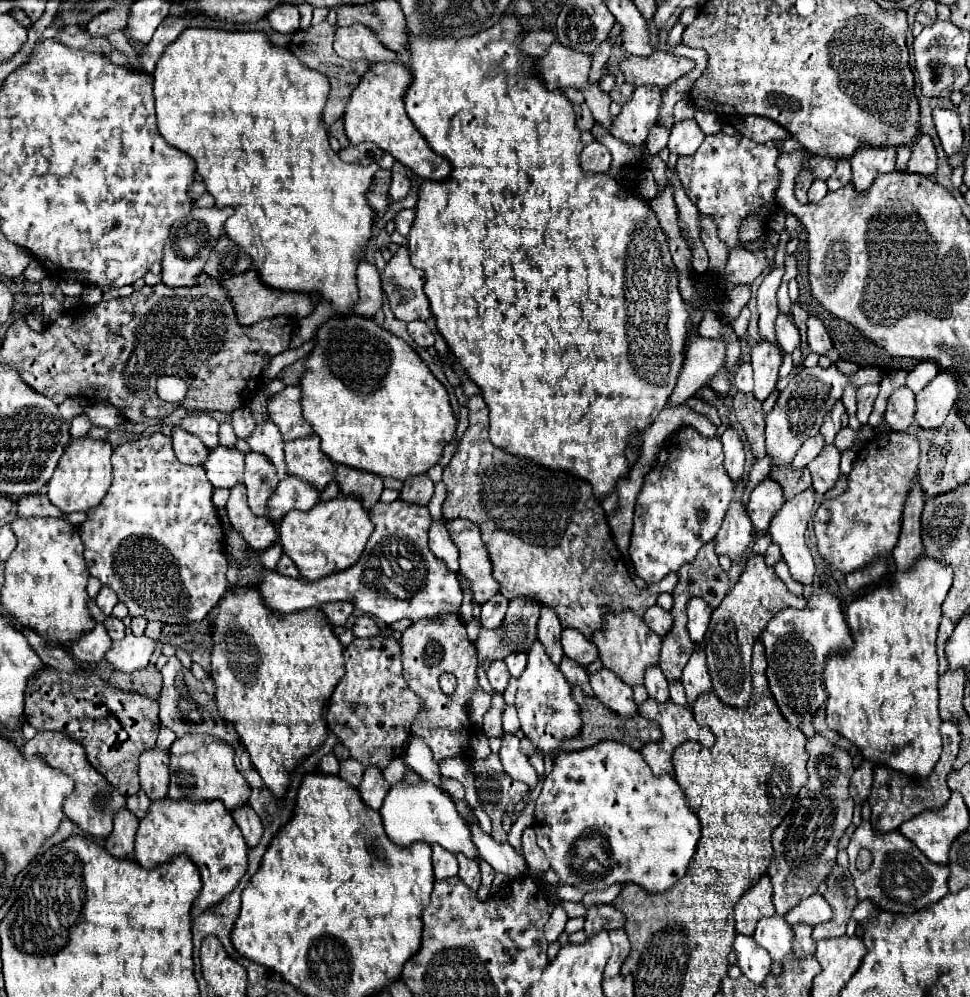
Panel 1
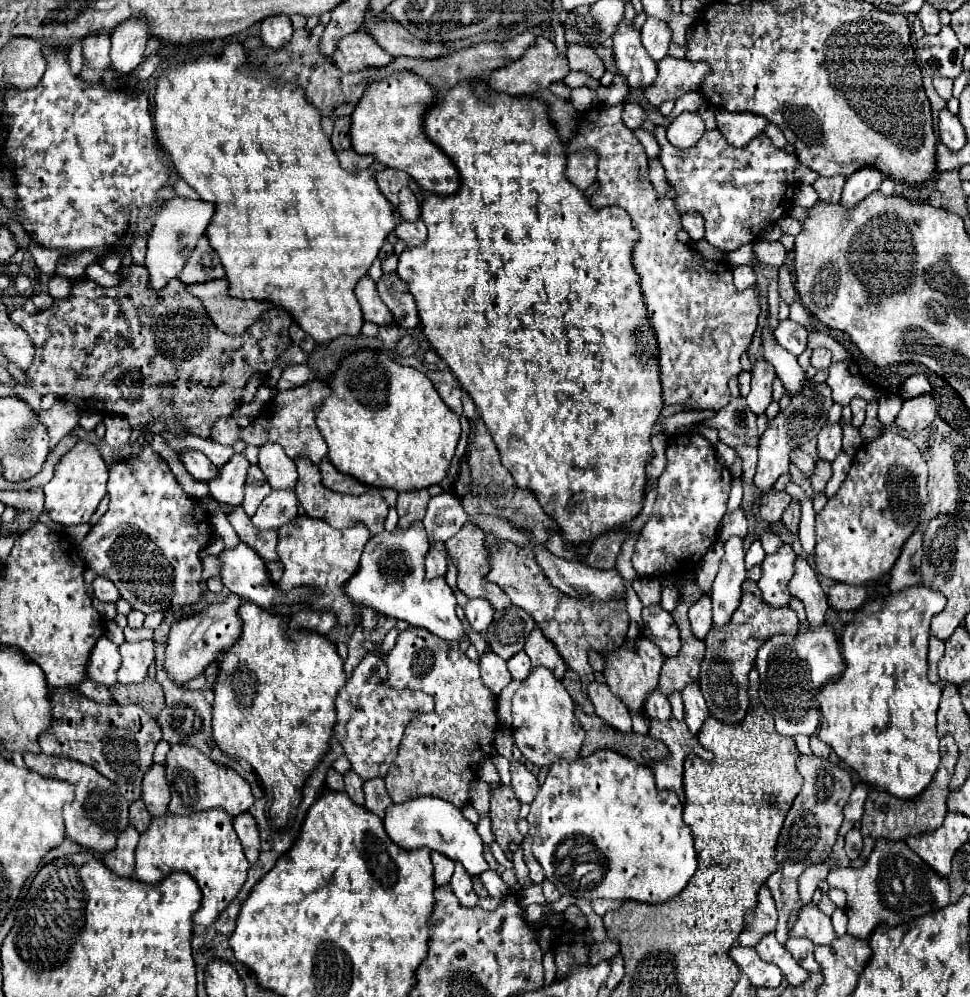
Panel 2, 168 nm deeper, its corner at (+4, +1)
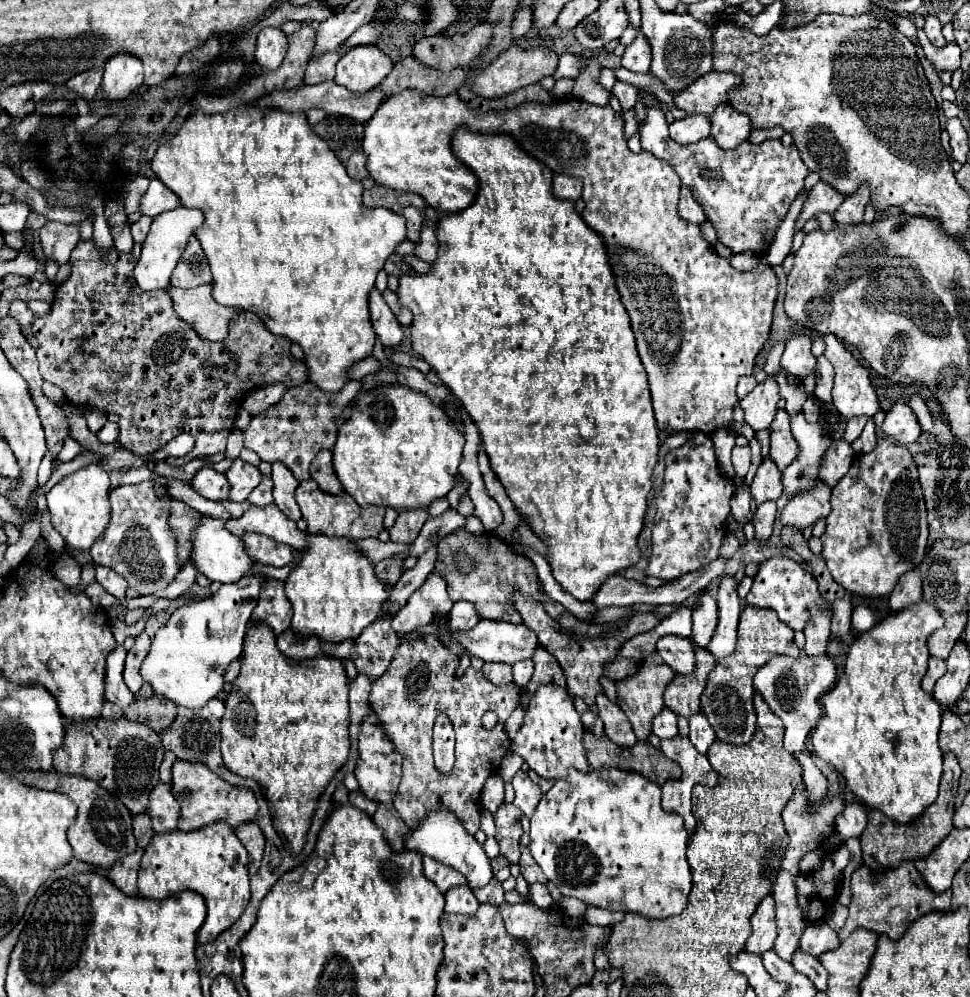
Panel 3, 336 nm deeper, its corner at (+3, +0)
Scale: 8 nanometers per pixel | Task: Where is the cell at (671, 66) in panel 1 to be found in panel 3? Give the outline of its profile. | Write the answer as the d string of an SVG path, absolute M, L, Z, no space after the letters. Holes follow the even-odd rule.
M710 71L708 75L702 75L694 83L690 83L686 89L672 93L672 99L678 109L712 115L712 111L726 101L726 93L738 83L740 79L734 73Z

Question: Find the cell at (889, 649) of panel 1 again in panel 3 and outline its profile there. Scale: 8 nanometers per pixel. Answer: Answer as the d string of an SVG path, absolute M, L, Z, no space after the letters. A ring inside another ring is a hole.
M922 599L902 611L890 613L884 621L862 633L848 649L844 675L820 701L828 719L822 719L812 733L814 753L832 763L836 771L846 777L856 801L864 803L868 809L880 809L900 823L912 821L936 799L942 777L942 751L938 747L942 705L932 693L920 687L930 657L926 639L942 625L944 617L940 611Z

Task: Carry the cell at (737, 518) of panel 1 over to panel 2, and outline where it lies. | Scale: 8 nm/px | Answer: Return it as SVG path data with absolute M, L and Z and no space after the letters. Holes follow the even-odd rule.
M731 536L725 542L725 556L713 582L713 628L723 628L731 622L741 600L741 584L745 582L745 550L743 540Z

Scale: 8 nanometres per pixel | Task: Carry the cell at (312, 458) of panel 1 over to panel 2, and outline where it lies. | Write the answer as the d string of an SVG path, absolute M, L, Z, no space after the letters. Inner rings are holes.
M295 458L295 462L297 462L297 472L299 472L295 494L297 494L299 504L305 508L305 516L325 520L333 528L349 528L353 524L363 524L369 528L371 534L379 534L383 530L383 522L387 518L389 508L387 508L387 502L383 500L379 488L369 488L361 496L337 494L337 492L327 490L321 484L321 474L319 474L319 468L315 464L307 462L307 458Z

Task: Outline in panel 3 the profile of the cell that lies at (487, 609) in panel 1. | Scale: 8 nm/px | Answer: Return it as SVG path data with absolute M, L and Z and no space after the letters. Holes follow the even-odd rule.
M456 601L454 607L450 609L448 617L450 617L452 631L460 631L460 629L468 631L480 621L480 615L478 615L476 607L472 603L466 603L466 601Z

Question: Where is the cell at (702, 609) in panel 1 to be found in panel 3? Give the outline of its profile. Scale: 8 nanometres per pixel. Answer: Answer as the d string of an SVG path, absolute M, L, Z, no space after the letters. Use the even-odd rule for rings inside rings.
M704 593L698 603L694 605L694 627L692 627L692 641L698 647L706 647L706 643L710 641L710 637L714 635L716 623L718 623L718 609L716 609L716 601L714 597L710 597L708 593Z

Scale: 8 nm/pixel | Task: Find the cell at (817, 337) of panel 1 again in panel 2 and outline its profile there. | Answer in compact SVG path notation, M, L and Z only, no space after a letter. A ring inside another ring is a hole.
M817 348L813 350L813 356L811 356L811 366L817 368L817 370L827 370L831 364L831 352L827 348Z

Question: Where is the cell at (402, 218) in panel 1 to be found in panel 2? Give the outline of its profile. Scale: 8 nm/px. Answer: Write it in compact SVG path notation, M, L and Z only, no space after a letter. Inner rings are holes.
M417 220L413 224L411 222L401 222L395 232L397 232L399 240L403 240L407 246L419 246L427 240L427 228L421 220Z

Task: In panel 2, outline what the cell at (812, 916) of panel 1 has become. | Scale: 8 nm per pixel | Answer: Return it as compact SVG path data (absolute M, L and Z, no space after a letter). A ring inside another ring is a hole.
M807 904L801 910L801 916L789 936L805 936L813 944L831 944L837 936L831 924L831 918L825 916L815 904Z

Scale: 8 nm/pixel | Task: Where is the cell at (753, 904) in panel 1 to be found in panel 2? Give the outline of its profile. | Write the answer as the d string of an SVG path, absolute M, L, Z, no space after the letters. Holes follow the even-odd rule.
M761 886L759 904L757 904L753 916L749 916L749 918L745 916L745 930L739 934L739 944L755 946L763 938L763 934L775 932L775 924L777 924L775 902L773 902L767 886Z

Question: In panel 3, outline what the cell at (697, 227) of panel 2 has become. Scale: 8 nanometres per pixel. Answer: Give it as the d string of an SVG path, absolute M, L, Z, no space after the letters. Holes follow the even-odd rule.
M682 187L682 193L680 193L680 203L678 203L678 211L680 211L680 217L688 223L694 223L694 225L702 225L706 221L706 215L702 211L702 207L692 199L692 193L688 191L688 187Z

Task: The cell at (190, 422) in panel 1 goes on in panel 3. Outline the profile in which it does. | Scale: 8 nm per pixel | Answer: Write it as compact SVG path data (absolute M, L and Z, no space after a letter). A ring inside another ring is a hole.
M304 381L298 387L290 387L286 395L266 413L252 417L248 429L242 431L244 447L252 449L262 461L282 461L298 481L310 477L310 463L322 449L332 449L338 435L338 417L344 407L358 395L362 383L348 381L340 391L326 393L312 381Z

